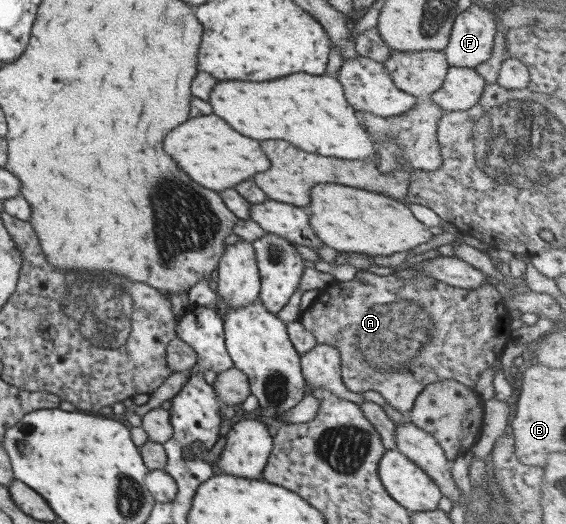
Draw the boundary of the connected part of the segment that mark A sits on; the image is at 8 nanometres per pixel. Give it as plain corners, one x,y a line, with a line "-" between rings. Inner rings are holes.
360,270
357,271
353,280
349,280
349,282
333,281
331,285
333,285
333,288
339,290
339,294
337,294
337,296
329,296
325,289
319,291
311,304
300,313
297,321
301,323
301,326
306,331
310,331
316,343
325,343
337,349
340,360
340,378
346,389
356,393
373,390
373,392
380,394
389,405
395,408
395,410
398,410
402,415
408,414
418,392
421,392
421,390
425,388
425,385
431,384
435,380
440,381
452,377
466,387
469,387
469,389
474,390
475,382
479,374
481,374
485,368
489,368
489,366
498,359
502,354
505,343
510,337
508,327
509,312
506,310
502,298
499,293
497,293
497,290
495,290
494,285
483,285
477,287
475,291
465,294
465,289
444,284
429,276
418,276
417,278
409,280
401,280
395,279
393,275
389,276
389,272
377,272
376,276
373,272

